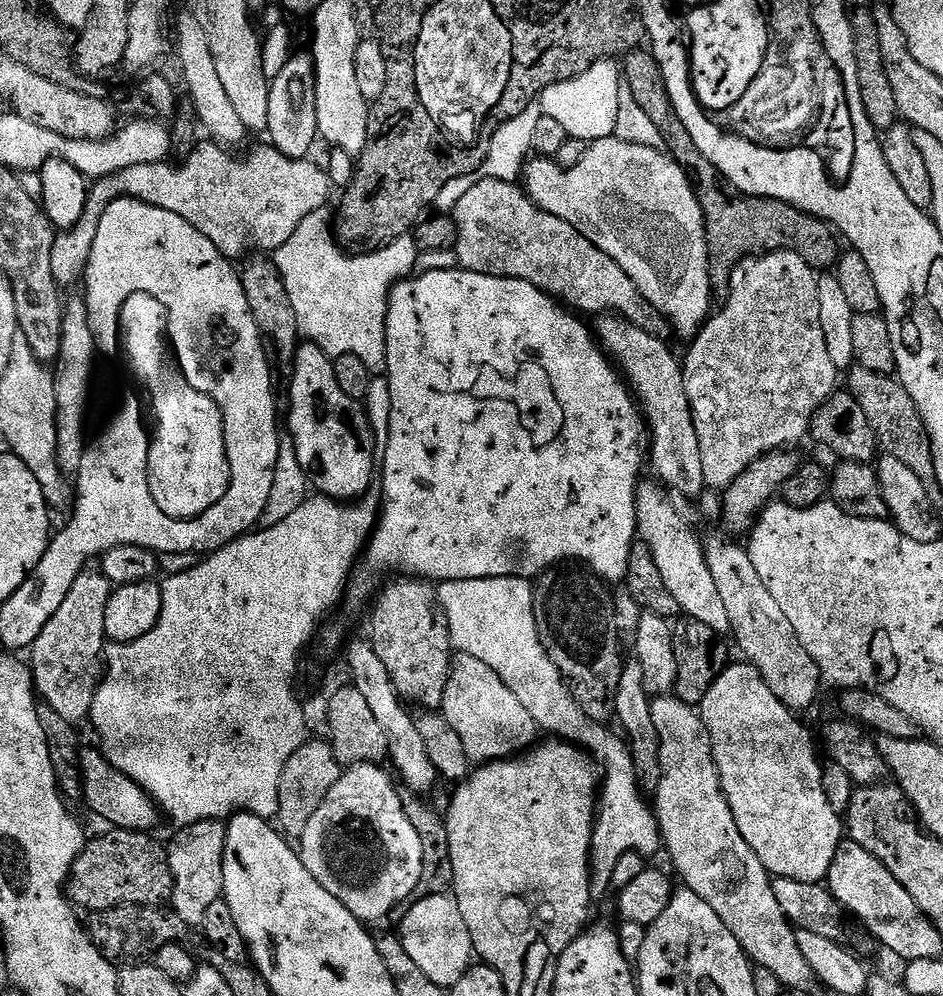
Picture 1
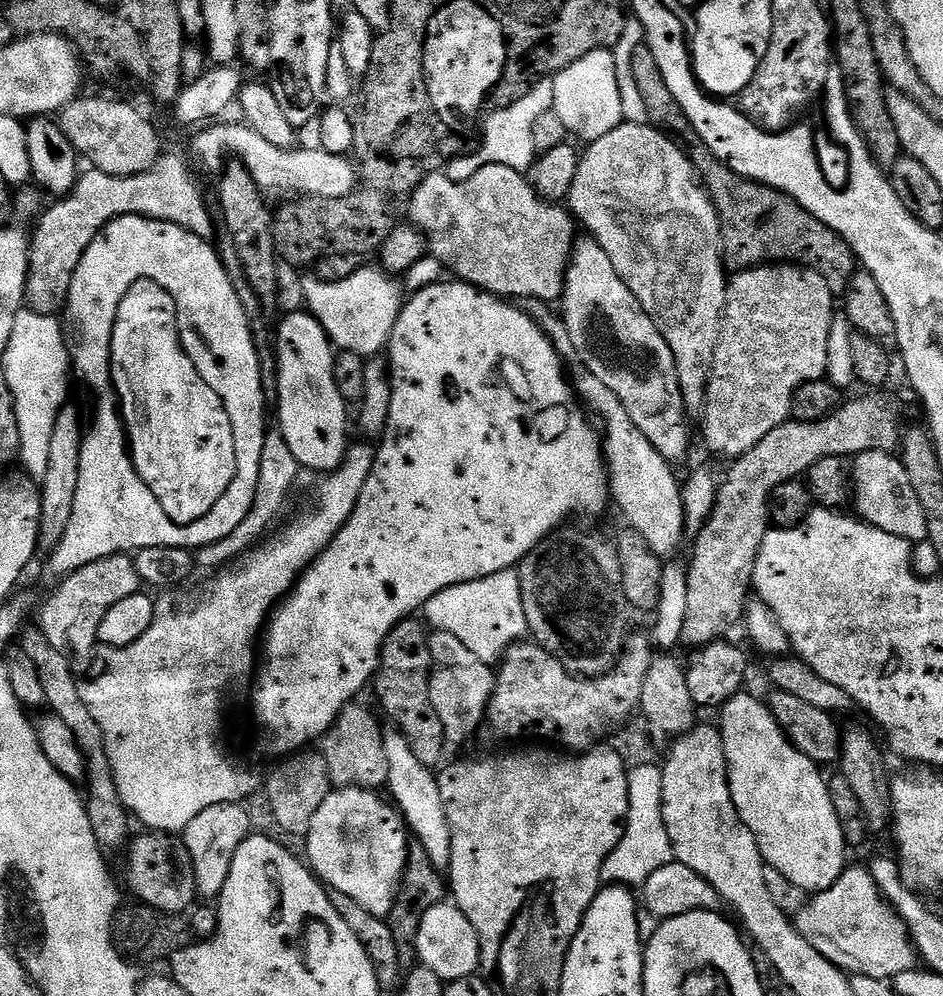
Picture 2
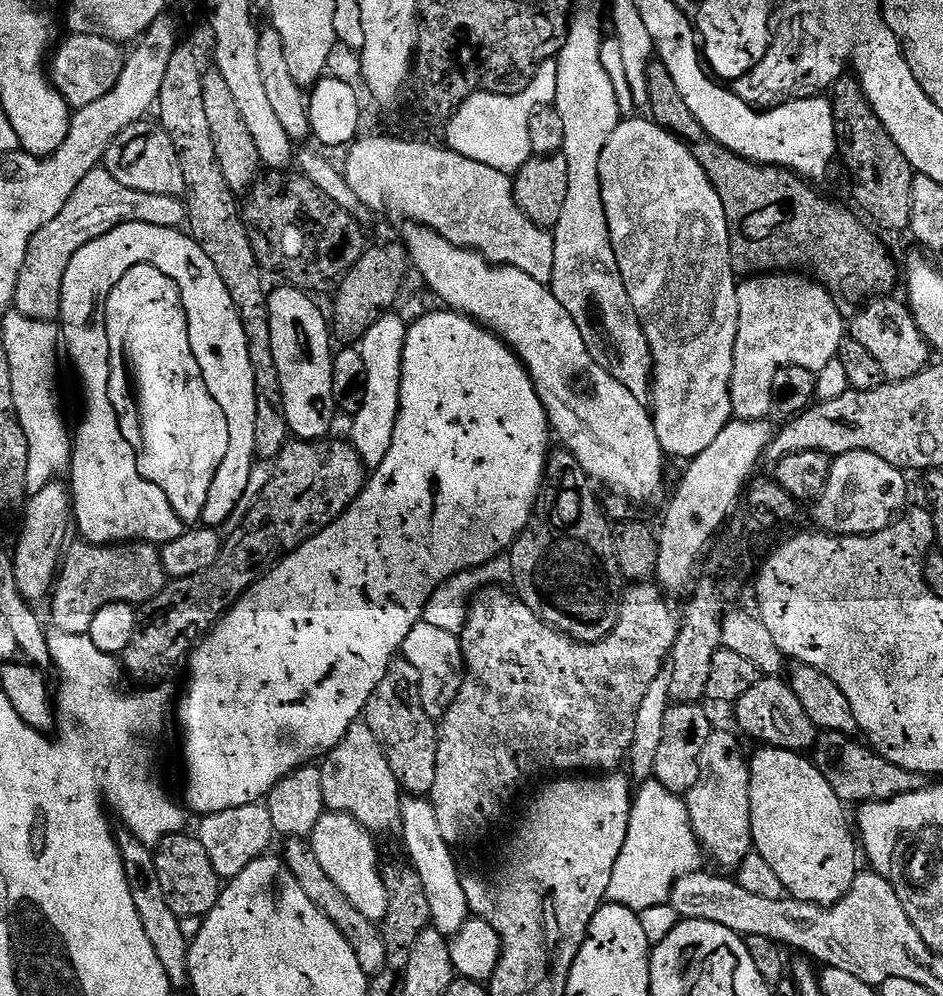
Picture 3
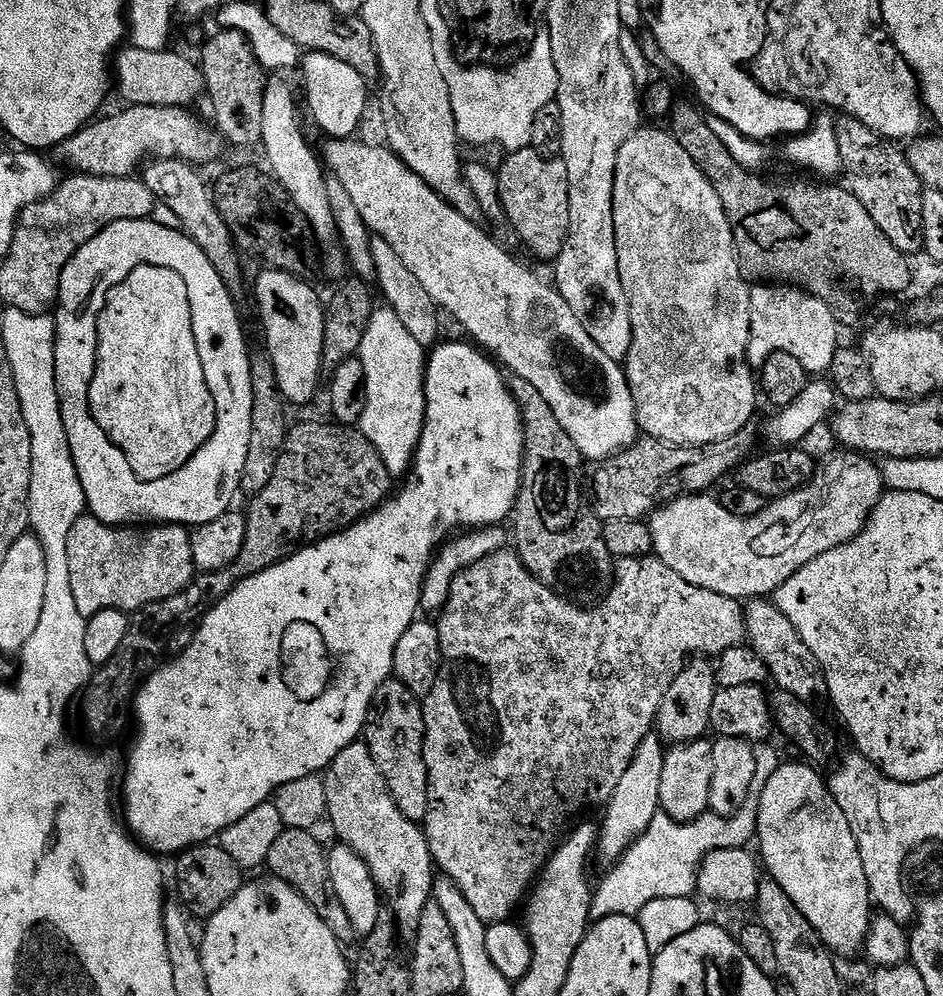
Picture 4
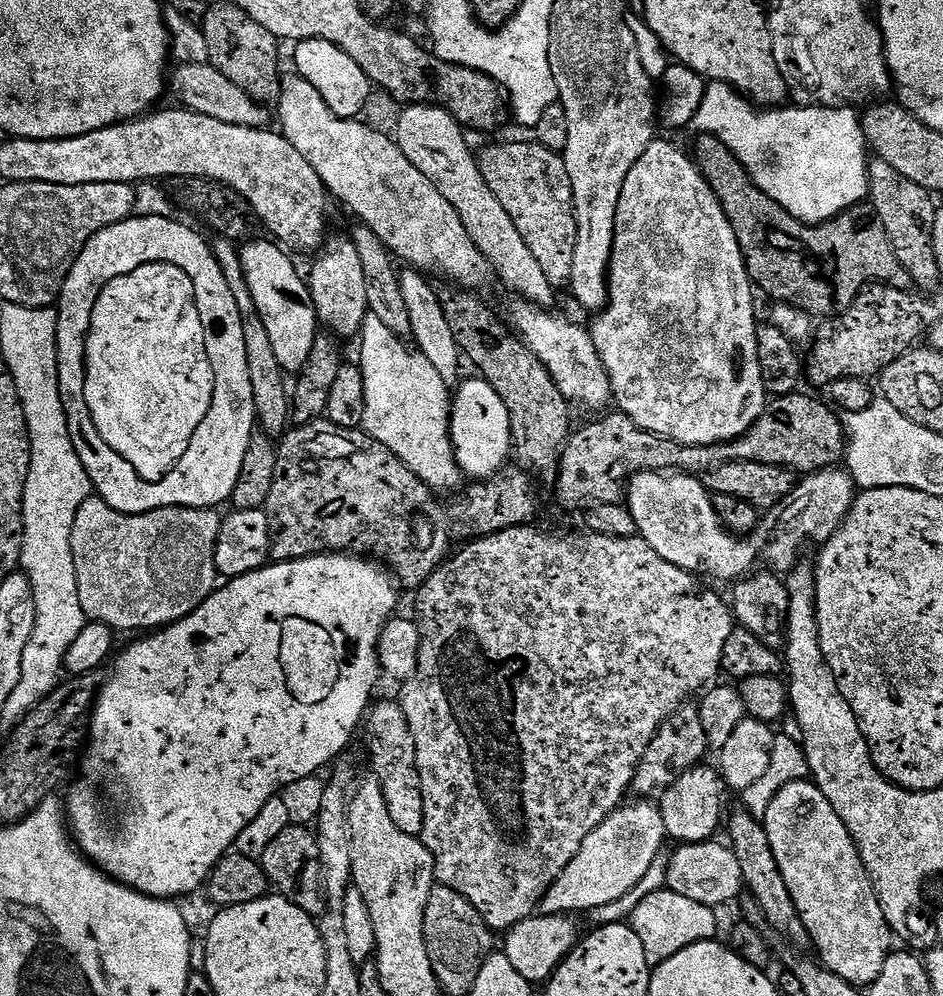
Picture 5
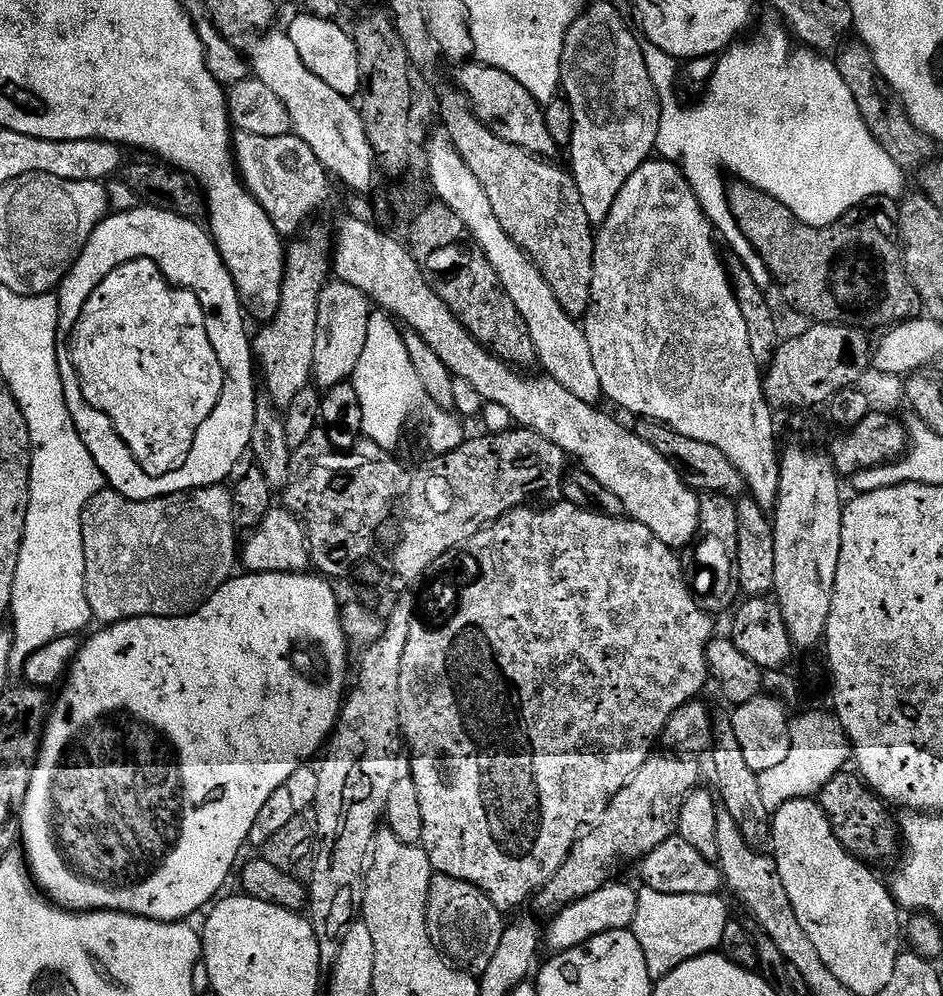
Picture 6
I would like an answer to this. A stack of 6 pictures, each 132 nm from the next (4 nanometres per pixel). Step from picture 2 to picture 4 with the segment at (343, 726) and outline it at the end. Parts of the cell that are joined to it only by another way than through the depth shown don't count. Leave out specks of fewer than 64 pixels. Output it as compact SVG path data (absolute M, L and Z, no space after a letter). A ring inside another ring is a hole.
M357 742L346 746L338 758L323 773L326 786L326 806L328 807L327 823L332 823L336 831L336 840L352 848L358 858L366 862L370 874L374 878L377 888L380 889L386 901L387 911L396 919L397 929L405 941L412 942L416 939L418 922L422 918L422 910L430 903L434 896L434 861L432 851L428 845L428 838L423 827L417 821L406 818L402 810L394 802L390 790L386 786L386 778L382 778L382 770L374 762L368 745Z

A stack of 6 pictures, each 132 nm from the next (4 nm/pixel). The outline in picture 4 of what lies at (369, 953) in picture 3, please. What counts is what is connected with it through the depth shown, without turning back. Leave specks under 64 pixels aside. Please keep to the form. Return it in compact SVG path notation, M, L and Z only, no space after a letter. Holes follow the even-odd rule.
M285 828L282 834L278 834L278 842L274 842L274 847L270 849L267 871L277 880L286 882L298 894L302 894L302 898L306 898L306 902L314 906L318 918L322 918L322 922L326 922L326 926L334 930L334 938L338 938L341 945L355 945L358 937L354 925L346 915L342 902L338 902L338 894L334 894L334 882L330 882L328 852L312 835L309 830Z

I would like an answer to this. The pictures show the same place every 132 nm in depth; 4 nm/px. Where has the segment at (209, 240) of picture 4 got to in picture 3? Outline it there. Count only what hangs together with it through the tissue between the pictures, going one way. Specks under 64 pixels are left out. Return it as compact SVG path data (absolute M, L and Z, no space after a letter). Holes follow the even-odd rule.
M147 119L139 120L134 126L126 126L114 142L106 150L102 167L122 186L130 186L130 190L142 190L142 194L162 194L163 196L183 197L187 193L186 178L182 175L182 162L178 158L178 150L174 150L174 142L170 142L170 134L160 127L159 123L148 124Z

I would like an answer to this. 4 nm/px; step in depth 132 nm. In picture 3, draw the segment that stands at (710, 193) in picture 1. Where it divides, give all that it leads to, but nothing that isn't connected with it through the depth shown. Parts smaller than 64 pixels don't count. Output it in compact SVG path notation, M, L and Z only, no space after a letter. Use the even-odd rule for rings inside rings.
M659 58L653 59L652 65L648 68L646 74L646 86L650 90L650 106L647 111L650 113L652 123L657 124L659 128L664 128L667 132L671 132L679 140L687 144L688 149L694 154L694 158L698 158L698 166L702 166L702 170L706 170L706 174L710 178L710 182L714 186L714 190L718 190L718 198L722 198L722 210L726 210L726 222L728 223L728 237L730 238L730 254L732 255L732 271L740 278L751 278L761 274L803 274L816 283L821 284L830 294L830 298L834 302L834 306L838 306L838 310L845 318L851 318L865 307L869 302L887 297L896 288L896 260L888 253L888 248L851 212L848 208L843 208L840 204L835 204L832 200L827 200L820 192L815 192L813 185L809 183L805 177L798 176L794 172L789 172L787 168L775 168L772 164L755 164L752 160L743 160L736 153L729 150L726 146L722 146L716 141L707 130L702 126L702 122L698 122L698 118L694 118L690 106L686 106L686 98L682 98L682 94L678 94L678 86L674 82L674 78L670 78L670 70L666 70L666 66Z

